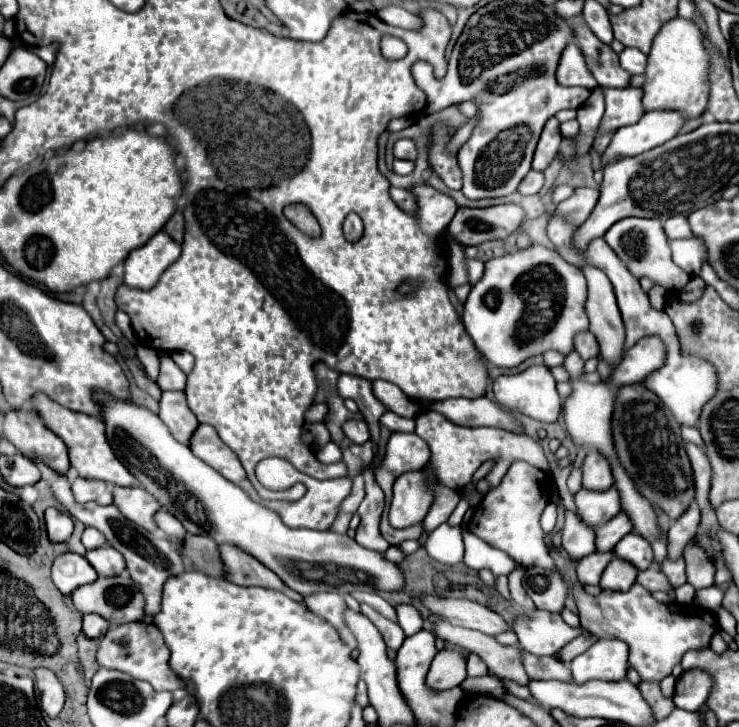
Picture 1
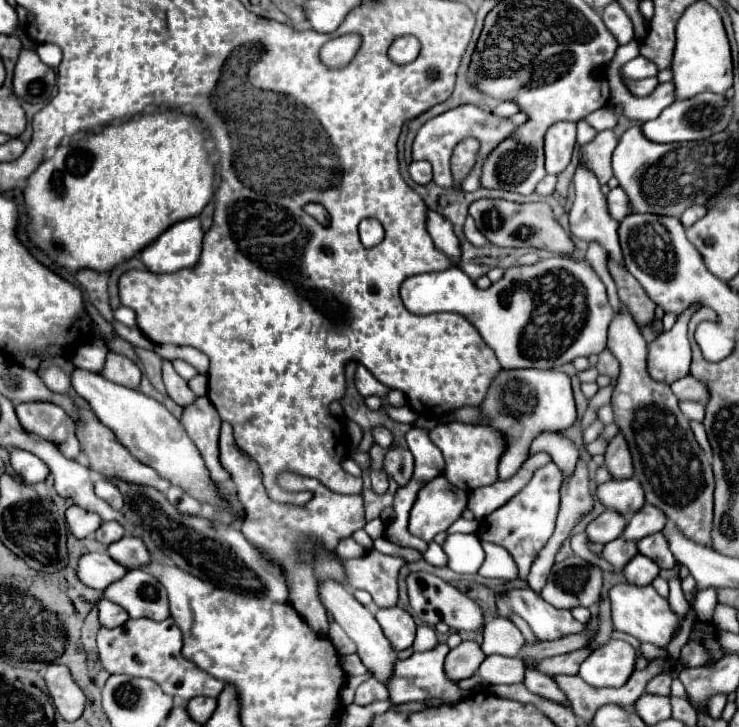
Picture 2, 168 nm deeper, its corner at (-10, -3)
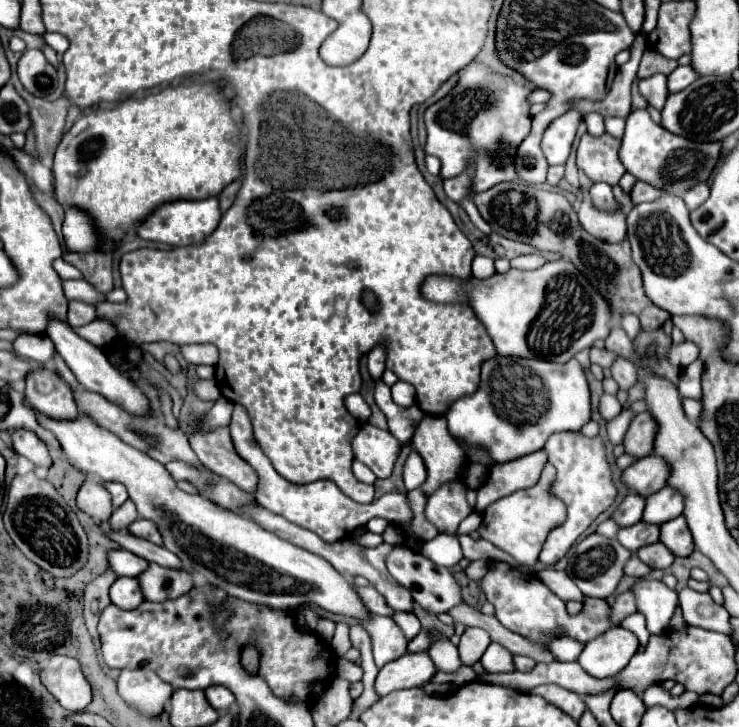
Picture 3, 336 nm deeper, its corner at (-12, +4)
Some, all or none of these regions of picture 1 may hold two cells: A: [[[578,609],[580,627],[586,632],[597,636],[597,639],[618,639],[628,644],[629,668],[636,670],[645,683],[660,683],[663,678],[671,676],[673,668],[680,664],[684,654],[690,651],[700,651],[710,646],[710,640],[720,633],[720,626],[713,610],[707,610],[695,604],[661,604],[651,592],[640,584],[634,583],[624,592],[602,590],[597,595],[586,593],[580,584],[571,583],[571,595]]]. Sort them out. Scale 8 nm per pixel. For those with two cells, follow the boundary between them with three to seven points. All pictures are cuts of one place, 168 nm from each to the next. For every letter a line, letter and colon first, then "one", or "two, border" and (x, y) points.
A: one

